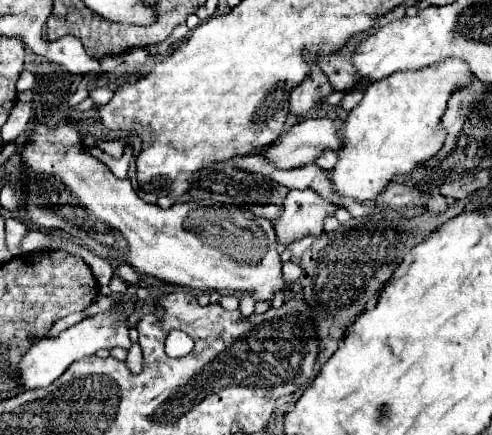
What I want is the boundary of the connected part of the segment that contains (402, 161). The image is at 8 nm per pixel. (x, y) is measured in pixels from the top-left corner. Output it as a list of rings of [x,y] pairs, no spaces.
[[[448,57],[440,63],[434,63],[422,69],[392,73],[376,81],[374,85],[370,85],[364,91],[364,99],[358,103],[358,107],[354,107],[348,113],[348,119],[340,129],[344,145],[338,153],[336,165],[329,170],[329,177],[334,183],[336,193],[342,197],[356,197],[358,201],[376,199],[390,181],[398,179],[400,175],[410,173],[412,169],[418,167],[420,161],[436,155],[436,151],[444,143],[444,131],[438,127],[438,121],[446,111],[446,103],[456,89],[470,85],[472,77],[474,75],[470,71],[470,65],[464,59]]]

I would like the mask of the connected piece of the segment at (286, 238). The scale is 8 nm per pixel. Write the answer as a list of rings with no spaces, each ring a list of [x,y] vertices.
[[[288,191],[284,199],[284,213],[274,221],[276,235],[282,243],[294,243],[304,235],[320,235],[324,231],[322,219],[332,213],[332,205],[318,197],[318,193]]]

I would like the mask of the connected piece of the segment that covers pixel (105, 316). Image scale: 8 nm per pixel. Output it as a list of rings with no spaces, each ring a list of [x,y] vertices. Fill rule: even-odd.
[[[122,295],[112,309],[98,313],[94,317],[86,317],[80,323],[68,327],[62,331],[56,339],[42,339],[36,345],[28,349],[28,353],[22,355],[18,363],[18,389],[22,391],[36,391],[40,387],[48,387],[54,379],[58,379],[72,363],[92,357],[98,349],[114,349],[114,347],[124,347],[130,349],[130,337],[128,337],[128,317],[134,313],[136,301],[130,299],[128,295]]]

